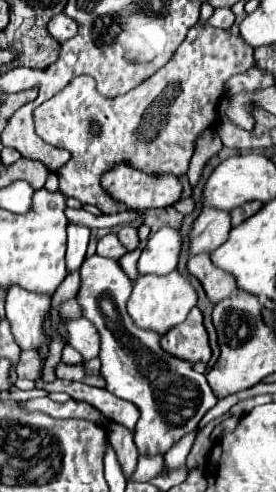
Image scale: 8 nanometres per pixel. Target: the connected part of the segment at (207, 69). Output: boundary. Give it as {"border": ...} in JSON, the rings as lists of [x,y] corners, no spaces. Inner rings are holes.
{"border":[[[200,21],[188,31],[174,57],[162,69],[158,69],[150,79],[146,79],[126,95],[120,95],[118,99],[104,99],[96,91],[96,81],[88,75],[74,77],[70,85],[66,85],[60,93],[34,109],[34,127],[38,137],[42,137],[46,143],[50,141],[54,147],[62,147],[72,153],[72,159],[56,171],[60,177],[60,191],[66,197],[76,197],[82,203],[98,205],[102,213],[118,213],[126,211],[126,207],[110,199],[100,187],[102,171],[114,167],[114,163],[130,163],[132,167],[138,167],[146,173],[172,173],[176,177],[184,175],[194,151],[194,139],[200,131],[216,125],[216,105],[220,103],[220,97],[224,93],[224,83],[232,75],[244,73],[252,65],[252,47],[246,47],[246,43],[238,39],[238,35],[230,35],[224,29],[216,29]],[[94,125],[98,125],[98,131],[92,131]]]}

